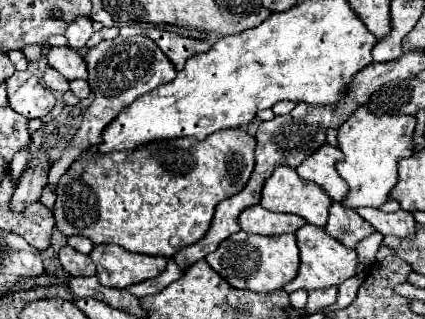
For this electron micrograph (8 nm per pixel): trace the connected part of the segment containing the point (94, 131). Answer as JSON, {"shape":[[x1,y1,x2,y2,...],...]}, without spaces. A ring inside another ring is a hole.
{"shape":[[134,35,134,37,116,37,98,43,96,47,90,47,84,57,88,65,88,85,94,91,92,105,84,111,84,121,80,129,76,131,70,145,64,149,62,157,50,167,48,173,48,185,50,189,56,189,58,179,66,173,66,169,78,159,82,151,88,151,90,147,96,147,102,143,102,131,118,117,122,109,132,105,140,95,156,89,158,85,170,83,176,77,174,65,170,65,170,59,154,45,148,37]]}

